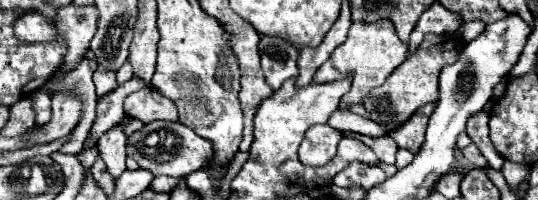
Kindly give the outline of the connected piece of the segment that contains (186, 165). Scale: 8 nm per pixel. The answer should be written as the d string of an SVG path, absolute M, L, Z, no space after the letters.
M130 120L126 124L118 122L118 126L122 126L128 136L128 156L134 158L140 168L152 172L154 176L164 174L174 178L186 178L188 174L202 170L204 164L208 164L208 160L212 158L212 144L178 122L148 122L142 126L142 122L138 120Z

